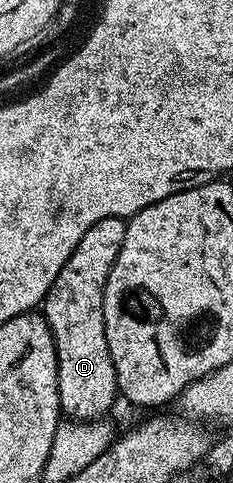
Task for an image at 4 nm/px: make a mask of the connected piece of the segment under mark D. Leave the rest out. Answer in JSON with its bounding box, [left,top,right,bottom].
[40,218,126,422]

